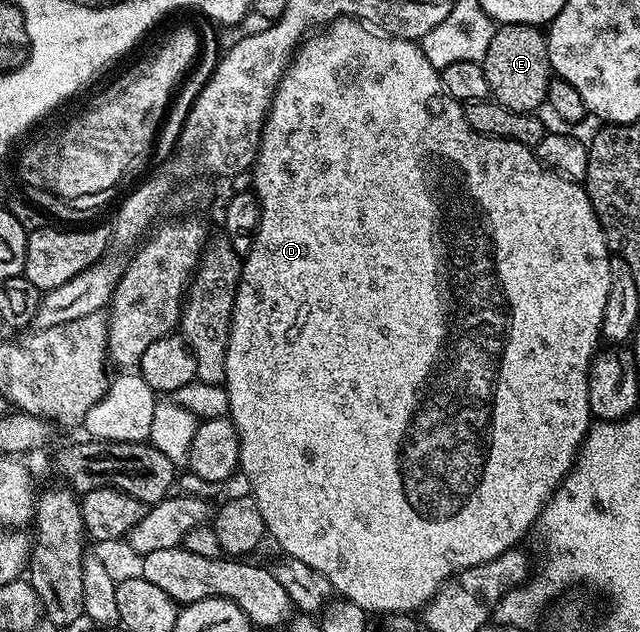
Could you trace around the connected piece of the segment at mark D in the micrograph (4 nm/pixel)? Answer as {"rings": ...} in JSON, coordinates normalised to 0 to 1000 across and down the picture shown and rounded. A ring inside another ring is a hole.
{"rings":[[[533,25],[533,27],[530,27],[530,28],[525,28],[525,30],[523,30],[523,32],[520,32],[520,35],[514,35],[514,36],[513,36],[513,40],[511,40],[511,41],[508,41],[508,43],[505,43],[505,44],[500,44],[500,46],[495,46],[495,47],[494,47],[494,49],[492,49],[492,51],[488,51],[488,52],[483,52],[483,54],[481,54],[481,55],[480,55],[480,59],[477,59],[477,62],[475,62],[475,65],[473,65],[473,66],[470,66],[470,68],[469,68],[469,71],[467,71],[467,74],[466,74],[466,78],[464,78],[464,79],[463,79],[463,81],[461,81],[461,84],[458,84],[458,89],[456,89],[456,98],[455,98],[455,100],[453,100],[453,101],[452,101],[452,104],[448,104],[448,106],[447,106],[447,108],[445,108],[445,109],[444,109],[444,117],[442,117],[442,120],[441,120],[441,122],[439,122],[439,123],[438,123],[438,130],[436,130],[436,131],[434,131],[434,134],[431,134],[431,144],[430,144],[430,146],[428,146],[428,152],[427,152],[427,153],[425,153],[425,163],[423,163],[423,165],[422,165],[422,171],[420,171],[420,172],[419,172],[419,182],[417,182],[417,184],[416,184],[416,190],[414,190],[414,191],[413,191],[413,201],[411,201],[411,203],[409,203],[409,209],[408,209],[408,210],[406,210],[406,233],[405,233],[405,234],[403,234],[403,241],[402,241],[402,242],[400,242],[400,258],[398,258],[398,259],[395,259],[395,261],[394,261],[394,266],[392,266],[392,271],[391,271],[391,280],[394,280],[394,290],[391,290],[391,294],[392,294],[392,299],[394,299],[394,301],[395,301],[395,302],[397,302],[397,305],[398,305],[398,309],[400,309],[400,315],[402,315],[402,316],[403,316],[403,318],[405,318],[405,320],[406,320],[406,347],[405,347],[405,348],[403,348],[403,361],[402,361],[402,362],[400,362],[400,372],[398,372],[398,373],[397,373],[397,386],[395,386],[395,388],[394,388],[394,391],[392,391],[392,392],[391,392],[391,399],[389,399],[389,400],[388,400],[388,402],[383,402],[383,403],[380,403],[380,408],[378,408],[378,419],[377,419],[377,424],[375,424],[375,448],[373,448],[373,449],[372,449],[372,456],[370,456],[370,457],[369,457],[369,473],[367,473],[367,475],[366,475],[366,487],[364,487],[364,489],[363,489],[363,517],[361,517],[361,519],[359,519],[359,532],[358,532],[358,533],[356,533],[356,549],[355,549],[355,551],[353,551],[353,595],[352,595],[352,597],[350,597],[350,609],[348,609],[348,612],[350,612],[350,617],[352,617],[352,620],[355,620],[355,623],[356,623],[356,653],[355,653],[355,660],[358,660],[358,661],[361,661],[361,665],[363,665],[363,669],[364,669],[364,671],[366,671],[366,677],[367,677],[367,679],[369,679],[369,682],[370,682],[370,684],[372,684],[372,696],[373,696],[373,698],[375,698],[375,734],[373,734],[373,739],[372,739],[372,744],[373,744],[373,748],[375,748],[375,750],[377,750],[377,752],[378,752],[378,750],[380,750],[380,748],[381,748],[381,756],[383,756],[383,759],[384,759],[384,761],[388,761],[388,769],[389,769],[389,771],[388,771],[388,769],[386,769],[386,774],[388,774],[388,775],[389,775],[389,777],[391,777],[391,780],[392,780],[392,785],[394,785],[394,790],[395,790],[395,791],[397,791],[397,793],[400,793],[400,796],[402,796],[402,797],[403,797],[403,810],[409,810],[409,823],[411,823],[411,824],[413,824],[413,837],[414,837],[414,840],[417,840],[417,843],[419,843],[419,845],[420,845],[420,847],[422,847],[422,851],[427,851],[427,854],[428,854],[428,856],[431,856],[431,858],[433,858],[433,861],[434,861],[434,862],[438,862],[438,864],[439,864],[439,867],[441,867],[441,869],[444,869],[444,872],[442,872],[442,875],[444,875],[444,877],[445,877],[445,878],[448,878],[448,881],[453,881],[453,883],[458,883],[458,884],[459,884],[459,886],[472,886],[472,892],[484,892],[484,899],[491,899],[491,900],[492,900],[492,902],[495,902],[495,903],[497,903],[497,905],[503,905],[503,911],[509,911],[509,918],[511,918],[511,919],[513,919],[513,926],[514,926],[514,927],[517,927],[517,929],[519,929],[519,932],[520,932],[520,935],[523,935],[523,938],[525,938],[525,940],[527,940],[527,941],[530,941],[530,945],[533,945],[533,946],[544,946],[544,948],[547,948],[547,951],[548,951],[548,953],[552,953],[552,954],[553,954],[553,956],[559,956],[559,962],[566,962],[566,964],[567,964],[567,965],[573,965],[573,967],[577,967],[577,968],[580,968],[580,970],[581,970],[581,972],[583,972],[583,973],[588,973],[588,975],[598,975],[598,973],[602,973],[602,972],[636,972],[636,970],[639,970],[639,968],[650,968],[650,967],[655,967],[655,965],[656,965],[656,964],[658,964],[658,962],[661,962],[661,960],[664,960],[664,959],[667,959],[667,956],[669,956],[669,951],[672,951],[672,948],[675,948],[675,945],[678,945],[678,943],[680,943],[680,941],[681,941],[681,938],[683,938],[683,937],[684,937],[684,930],[686,930],[686,929],[688,929],[688,926],[689,926],[689,924],[692,924],[692,921],[697,921],[697,919],[700,919],[700,916],[702,916],[702,915],[705,915],[705,913],[708,913],[708,911],[713,911],[713,910],[717,910],[717,907],[719,907],[719,903],[722,903],[722,902],[727,902],[727,900],[728,900],[728,899],[734,899],[734,897],[736,897],[736,896],[756,896],[756,894],[759,894],[759,892],[761,892],[761,891],[763,891],[763,889],[769,889],[769,888],[772,888],[772,884],[775,884],[775,883],[777,883],[777,881],[778,881],[778,880],[784,880],[784,878],[786,878],[786,877],[789,877],[789,875],[791,875],[791,872],[794,872],[794,870],[797,870],[797,869],[802,869],[802,866],[805,866],[805,864],[806,864],[806,862],[808,862],[808,861],[813,861],[813,856],[816,856],[816,854],[817,854],[817,851],[819,851],[819,843],[822,843],[822,842],[823,842],[823,839],[825,839],[825,837],[828,837],[828,835],[830,835],[830,832],[831,832],[831,837],[833,837],[833,834],[836,834],[836,832],[838,832],[838,831],[839,831],[839,826],[841,826],[841,821],[842,821],[842,816],[844,816],[844,812],[847,812],[847,809],[850,809],[850,799],[853,799],[853,797],[855,797],[855,794],[858,794],[858,791],[861,791],[861,788],[863,788],[863,782],[864,782],[864,780],[866,780],[866,777],[869,777],[869,775],[870,775],[870,772],[872,772],[872,771],[873,771],[873,769],[875,769],[875,761],[877,761],[877,759],[880,759],[880,758],[881,758],[881,755],[884,755],[884,752],[886,752],[886,750],[889,750],[889,748],[891,748],[891,747],[892,747],[892,744],[894,744],[894,736],[897,736],[897,733],[898,733],[898,731],[900,731],[900,722],[902,722],[902,718],[905,718],[905,717],[906,717],[906,704],[908,704],[908,703],[911,703],[911,701],[913,701],[913,691],[916,691],[916,690],[917,690],[917,687],[919,687],[919,677],[920,677],[920,674],[923,674],[923,672],[925,672],[925,669],[927,669],[927,666],[928,666],[928,657],[927,657],[927,652],[925,652],[925,647],[923,647],[923,646],[922,646],[922,620],[920,620],[920,619],[919,619],[919,582],[920,582],[920,579],[923,579],[923,578],[925,578],[925,570],[927,570],[927,565],[928,565],[928,562],[930,562],[930,560],[931,560],[931,559],[933,559],[933,554],[934,554],[934,546],[933,546],[933,547],[931,547],[931,540],[934,540],[934,538],[936,538],[936,540],[939,540],[939,535],[941,535],[941,524],[942,524],[942,519],[944,519],[944,514],[942,514],[942,513],[941,513],[941,500],[942,500],[942,498],[944,498],[944,495],[945,495],[945,494],[947,494],[947,475],[948,475],[948,473],[950,473],[950,470],[952,470],[952,468],[953,468],[953,443],[955,443],[955,441],[956,441],[956,432],[955,432],[955,430],[953,430],[953,418],[955,418],[955,416],[956,416],[956,408],[955,408],[955,407],[953,407],[953,397],[952,397],[952,394],[950,394],[950,383],[948,383],[948,380],[945,380],[945,378],[944,378],[944,369],[942,369],[942,367],[941,367],[941,361],[939,361],[939,359],[938,359],[938,350],[936,350],[936,348],[934,348],[934,342],[933,342],[933,340],[931,340],[931,337],[930,337],[930,335],[928,335],[928,329],[927,329],[927,328],[925,328],[925,318],[923,318],[923,316],[922,316],[922,310],[920,310],[920,309],[919,309],[919,302],[917,302],[917,299],[914,299],[914,296],[913,296],[913,294],[911,294],[911,293],[908,293],[908,290],[905,290],[905,288],[895,288],[895,286],[894,286],[894,283],[892,283],[892,282],[883,282],[883,280],[881,280],[881,277],[878,277],[878,275],[872,275],[872,274],[869,274],[869,271],[866,271],[866,269],[859,269],[859,267],[856,267],[856,264],[853,264],[853,263],[850,263],[850,261],[848,261],[848,259],[845,259],[845,258],[844,258],[844,255],[841,255],[841,253],[839,253],[839,250],[838,250],[838,247],[836,247],[836,242],[834,242],[834,237],[833,237],[833,233],[830,233],[830,231],[817,231],[817,228],[816,228],[816,226],[813,226],[813,225],[805,225],[805,223],[803,223],[803,222],[797,222],[797,220],[795,220],[795,218],[767,218],[767,215],[766,215],[766,214],[763,214],[763,212],[748,212],[748,209],[745,209],[745,207],[744,207],[744,206],[742,206],[742,204],[741,204],[741,203],[734,203],[734,196],[733,196],[733,195],[731,195],[731,191],[730,191],[730,190],[728,190],[728,184],[727,184],[727,182],[725,182],[725,168],[723,168],[723,166],[720,166],[720,163],[717,163],[717,161],[714,161],[714,160],[713,160],[713,157],[709,157],[709,155],[706,155],[706,153],[703,153],[703,150],[702,150],[702,149],[700,149],[700,147],[697,147],[697,144],[694,144],[694,136],[692,136],[692,134],[691,134],[691,131],[689,131],[689,130],[688,130],[688,112],[684,112],[684,111],[681,111],[681,109],[680,109],[680,108],[678,108],[678,101],[672,101],[672,95],[666,95],[666,89],[664,89],[664,87],[663,87],[663,84],[661,84],[661,82],[659,82],[659,76],[658,76],[658,74],[656,74],[656,70],[655,70],[655,65],[650,65],[650,63],[645,63],[645,62],[642,62],[642,60],[622,60],[622,59],[617,59],[617,57],[608,57],[608,55],[605,55],[605,54],[602,54],[602,52],[598,52],[598,51],[589,51],[589,49],[588,49],[588,47],[586,47],[586,46],[581,46],[581,44],[577,44],[577,43],[575,43],[575,41],[573,41],[573,40],[570,40],[570,36],[567,36],[567,35],[564,35],[564,33],[561,33],[561,32],[558,32],[558,30],[555,30],[555,28],[541,28],[541,27],[536,27],[536,25]]]}

